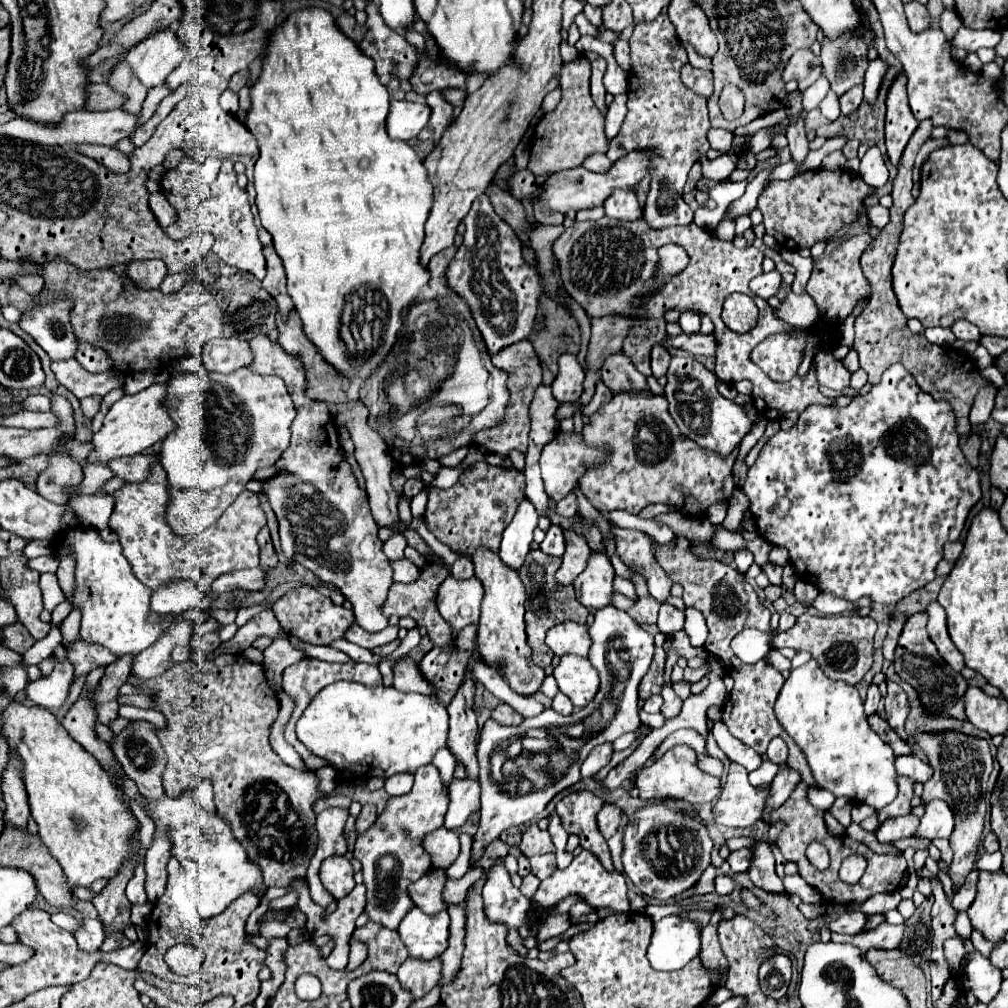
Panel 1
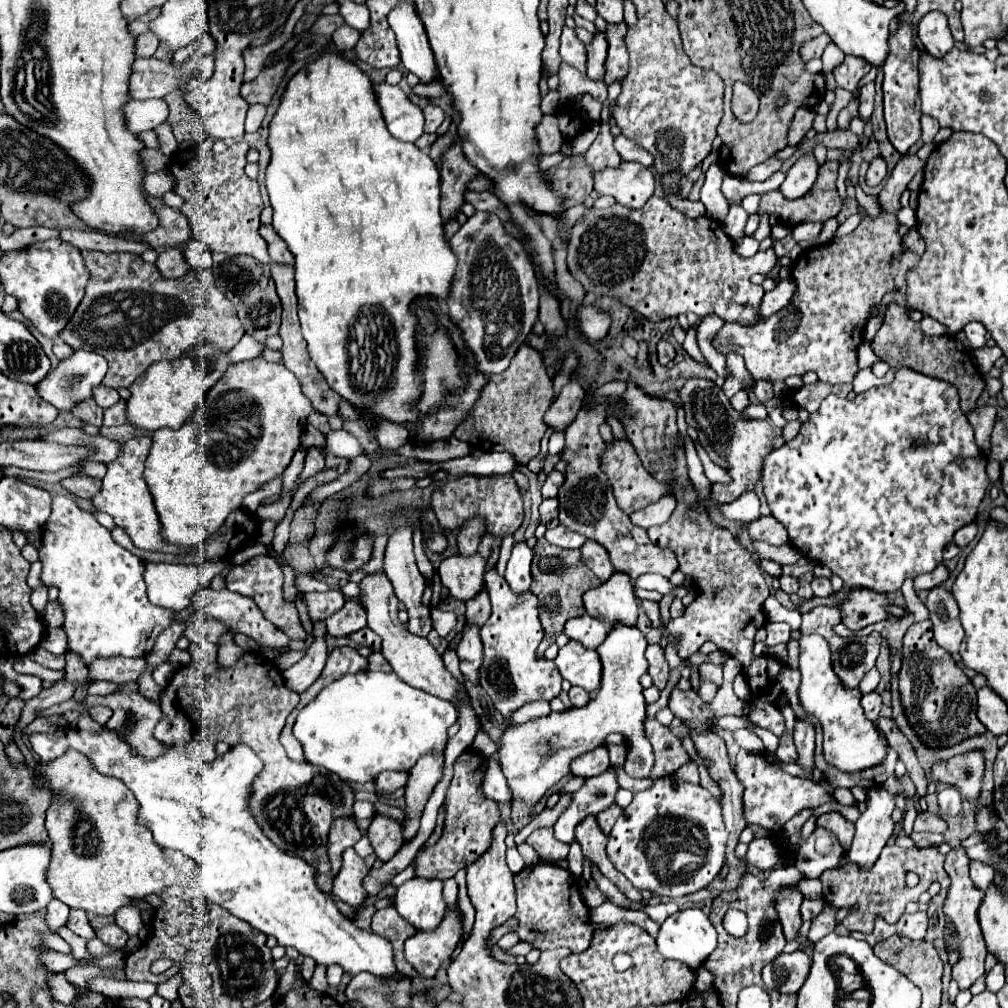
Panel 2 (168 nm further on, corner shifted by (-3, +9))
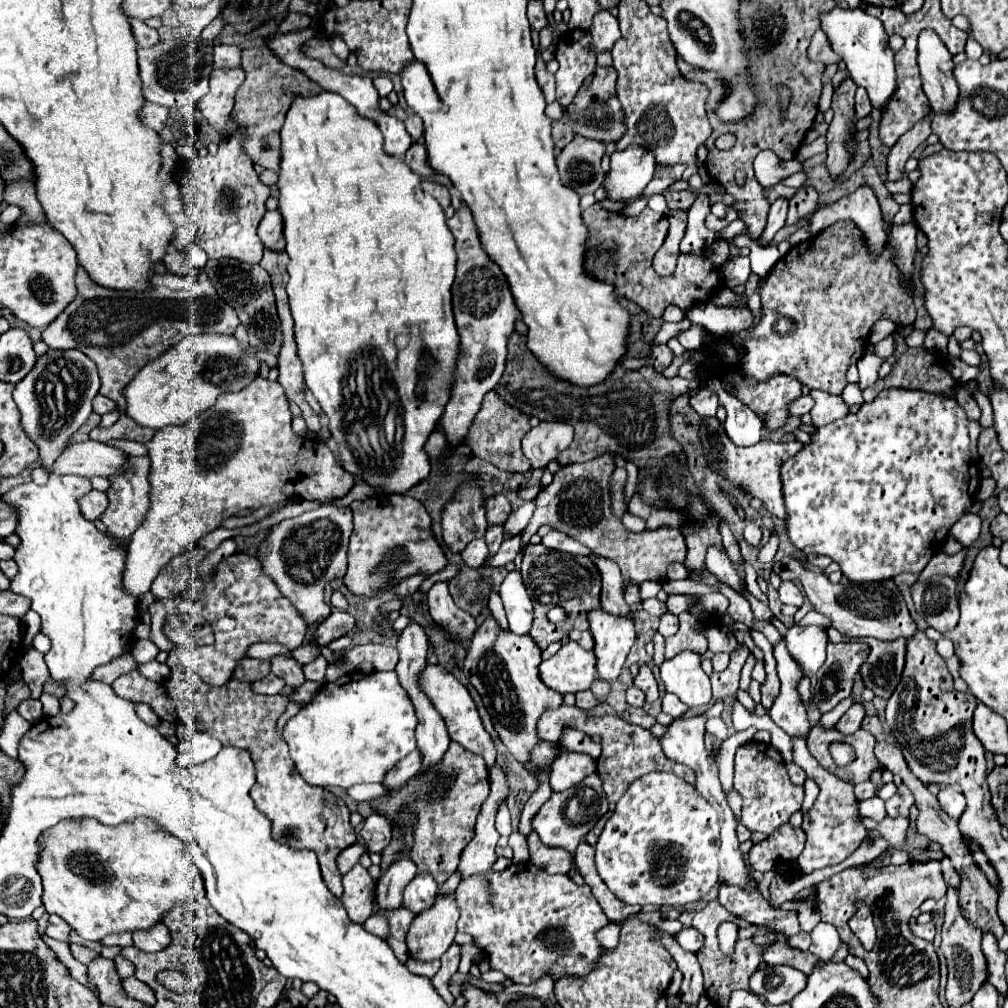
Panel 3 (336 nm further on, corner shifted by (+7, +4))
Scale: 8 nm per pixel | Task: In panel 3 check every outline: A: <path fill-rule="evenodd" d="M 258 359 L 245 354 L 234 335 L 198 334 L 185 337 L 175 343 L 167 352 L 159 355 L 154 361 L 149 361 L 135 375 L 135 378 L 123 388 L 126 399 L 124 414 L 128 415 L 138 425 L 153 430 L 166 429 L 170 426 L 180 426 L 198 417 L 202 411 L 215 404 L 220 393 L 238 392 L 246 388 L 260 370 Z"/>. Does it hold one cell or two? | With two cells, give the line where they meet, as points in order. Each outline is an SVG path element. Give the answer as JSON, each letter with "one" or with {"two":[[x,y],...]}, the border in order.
{"A":"one"}

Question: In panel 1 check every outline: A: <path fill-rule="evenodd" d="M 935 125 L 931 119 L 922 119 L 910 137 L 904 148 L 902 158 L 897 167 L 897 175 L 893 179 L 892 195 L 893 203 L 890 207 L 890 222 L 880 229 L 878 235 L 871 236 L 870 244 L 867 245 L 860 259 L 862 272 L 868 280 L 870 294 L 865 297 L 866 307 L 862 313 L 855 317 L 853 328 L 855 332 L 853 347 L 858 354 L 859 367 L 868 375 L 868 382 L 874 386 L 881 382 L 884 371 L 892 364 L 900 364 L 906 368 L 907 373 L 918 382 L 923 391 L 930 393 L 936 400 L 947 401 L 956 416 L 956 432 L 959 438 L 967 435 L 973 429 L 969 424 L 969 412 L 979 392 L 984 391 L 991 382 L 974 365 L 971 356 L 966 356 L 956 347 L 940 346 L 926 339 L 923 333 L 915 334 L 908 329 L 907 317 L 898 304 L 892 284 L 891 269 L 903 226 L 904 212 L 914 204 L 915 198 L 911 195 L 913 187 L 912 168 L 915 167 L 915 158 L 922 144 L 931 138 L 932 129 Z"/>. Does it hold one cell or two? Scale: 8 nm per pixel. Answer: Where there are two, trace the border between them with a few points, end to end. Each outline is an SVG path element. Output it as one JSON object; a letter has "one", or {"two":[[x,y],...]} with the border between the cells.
{"A":"one"}

